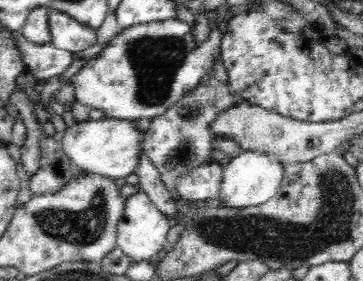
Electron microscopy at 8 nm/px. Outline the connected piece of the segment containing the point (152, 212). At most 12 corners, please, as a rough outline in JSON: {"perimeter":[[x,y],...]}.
{"perimeter":[[141,190],[126,197],[117,247],[148,263],[170,220]]}

